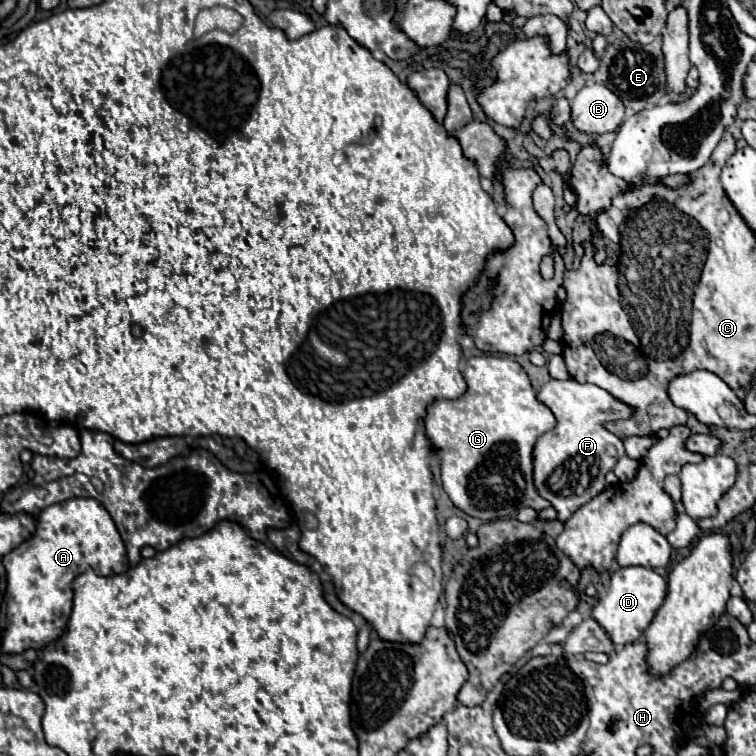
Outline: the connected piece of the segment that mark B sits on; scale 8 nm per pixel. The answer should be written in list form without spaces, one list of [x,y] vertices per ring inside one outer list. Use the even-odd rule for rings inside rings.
[[[601,84],[583,86],[571,102],[573,124],[587,134],[613,132],[625,116],[625,106],[613,90]]]

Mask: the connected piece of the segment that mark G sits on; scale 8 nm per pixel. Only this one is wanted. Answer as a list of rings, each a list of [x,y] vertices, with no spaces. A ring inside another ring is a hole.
[[[477,356],[467,360],[465,380],[469,388],[459,400],[433,402],[425,418],[427,436],[439,452],[443,488],[455,508],[467,516],[479,518],[481,522],[491,522],[515,518],[517,510],[523,506],[529,506],[537,512],[551,506],[537,494],[533,486],[533,446],[541,434],[555,426],[555,416],[543,402],[537,400],[527,372],[515,360],[505,360],[505,356]]]

